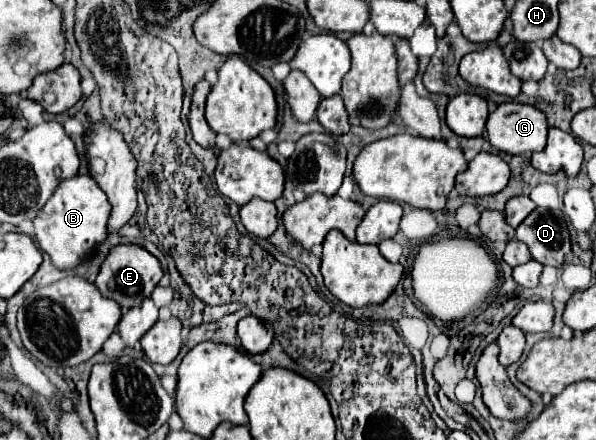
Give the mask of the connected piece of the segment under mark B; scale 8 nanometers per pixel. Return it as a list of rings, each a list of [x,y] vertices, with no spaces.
[[[75,175],[57,185],[45,207],[35,217],[35,239],[39,247],[49,253],[59,269],[71,269],[79,265],[91,251],[101,245],[107,237],[111,205],[103,189],[93,181],[91,175]]]

